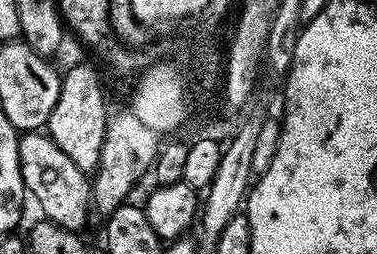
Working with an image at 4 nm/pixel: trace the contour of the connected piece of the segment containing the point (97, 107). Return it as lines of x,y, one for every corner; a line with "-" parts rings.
79,63
62,74
59,101
55,101
55,109
51,109
51,117
47,124
47,134
55,141
55,145
59,145
59,149
63,149
63,153
67,153
67,157
71,157
71,161
75,161
75,165
79,165
79,169
86,173
96,170
109,120
105,93
99,77
100,70
95,65
94,67
89,63

